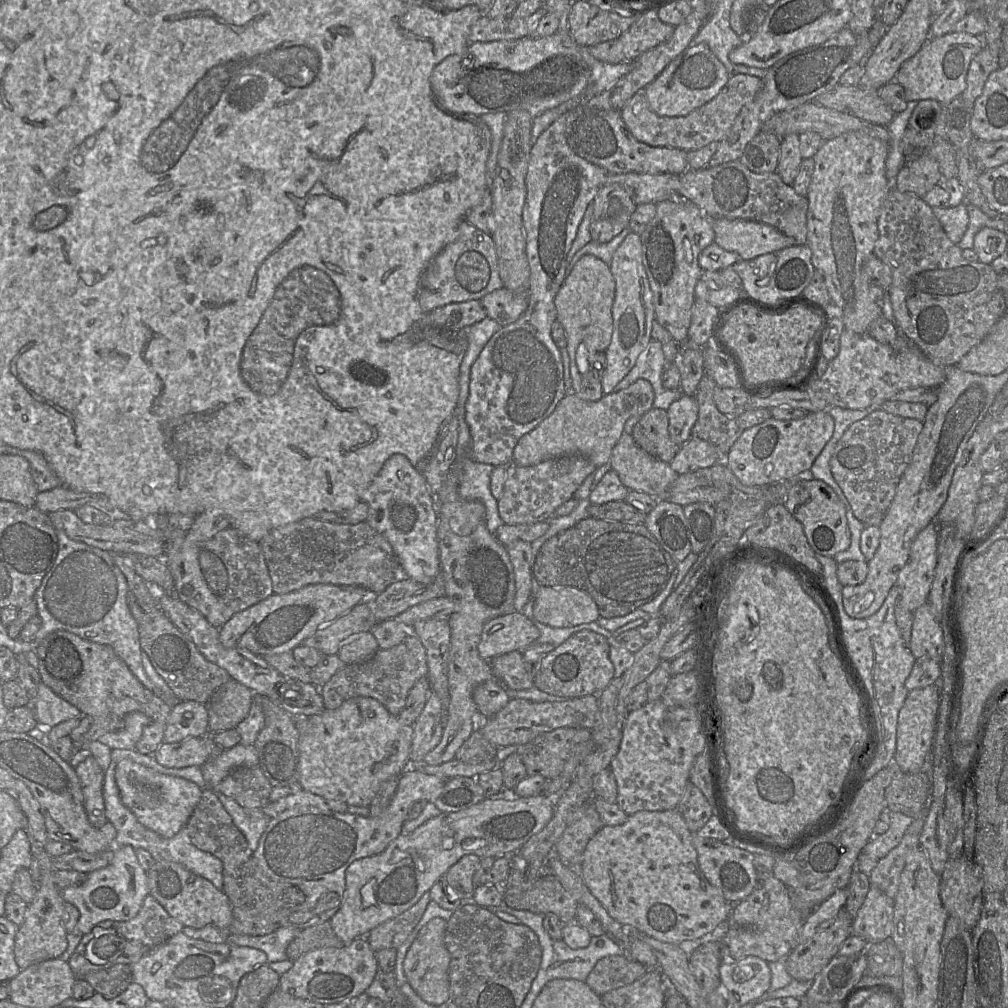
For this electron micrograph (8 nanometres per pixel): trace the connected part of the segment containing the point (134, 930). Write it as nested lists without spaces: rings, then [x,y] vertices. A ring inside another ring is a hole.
[[[148,895],[138,914],[129,921],[102,921],[93,929],[83,934],[79,945],[68,960],[68,963],[77,979],[92,971],[105,969],[115,964],[132,965],[153,948],[164,943],[174,935],[182,932],[184,925],[170,916],[163,906],[152,896]],[[91,952],[96,957],[108,959],[105,964],[93,964],[88,959]]]

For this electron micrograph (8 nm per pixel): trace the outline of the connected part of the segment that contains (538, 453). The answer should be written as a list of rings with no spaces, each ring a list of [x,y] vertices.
[[[638,379],[629,387],[605,394],[594,402],[582,400],[569,392],[550,416],[519,439],[513,451],[512,463],[533,466],[565,456],[581,456],[596,467],[610,463],[612,450],[624,433],[626,421],[635,415],[642,416],[652,409],[654,397],[652,385],[645,379]]]

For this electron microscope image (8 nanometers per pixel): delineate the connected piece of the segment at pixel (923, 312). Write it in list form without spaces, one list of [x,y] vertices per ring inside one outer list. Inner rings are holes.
[[[892,188],[882,205],[881,213],[878,218],[878,230],[879,238],[876,241],[873,254],[880,259],[891,272],[892,284],[889,288],[889,295],[895,317],[895,325],[933,363],[939,366],[957,365],[965,354],[989,334],[993,326],[1006,312],[1005,296],[998,283],[999,275],[995,273],[991,265],[981,262],[969,262],[964,259],[962,250],[948,238],[939,220],[934,215],[932,207],[925,203],[922,198],[914,194],[902,193],[896,188]]]

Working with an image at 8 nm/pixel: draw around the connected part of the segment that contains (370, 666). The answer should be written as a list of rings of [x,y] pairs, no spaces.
[[[410,632],[400,644],[390,649],[379,649],[366,661],[347,664],[319,689],[327,710],[337,709],[351,698],[370,697],[378,700],[390,714],[398,716],[405,707],[410,690],[419,679],[426,676],[428,676],[426,649],[419,637]]]

